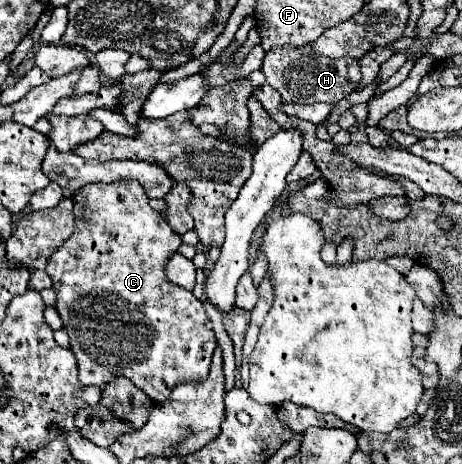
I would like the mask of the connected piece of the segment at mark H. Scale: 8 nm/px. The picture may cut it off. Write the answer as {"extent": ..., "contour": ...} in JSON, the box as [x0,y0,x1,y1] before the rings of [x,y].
{"extent":[262,44,362,104],"contour":[[[306,44],[306,48],[280,46],[266,52],[262,60],[262,72],[270,82],[270,86],[282,94],[284,102],[296,102],[296,104],[316,104],[316,102],[336,104],[344,96],[348,96],[354,90],[354,84],[358,84],[362,78],[358,60],[354,58],[330,60],[324,56],[314,56],[310,44]]]}

